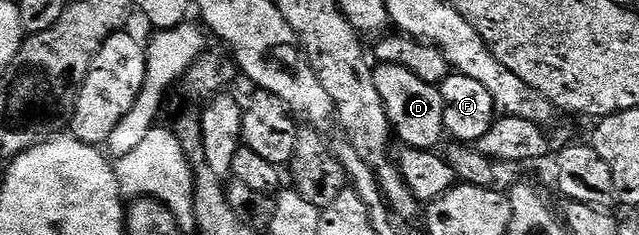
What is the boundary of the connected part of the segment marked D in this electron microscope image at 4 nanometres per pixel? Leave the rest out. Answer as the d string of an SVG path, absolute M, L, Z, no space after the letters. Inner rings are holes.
M379 63L375 67L375 84L377 93L381 93L383 98L387 116L391 118L394 130L397 132L398 142L400 139L401 142L407 143L403 145L417 151L438 148L438 143L445 139L445 105L438 86L434 83L427 83L410 68L393 63Z

